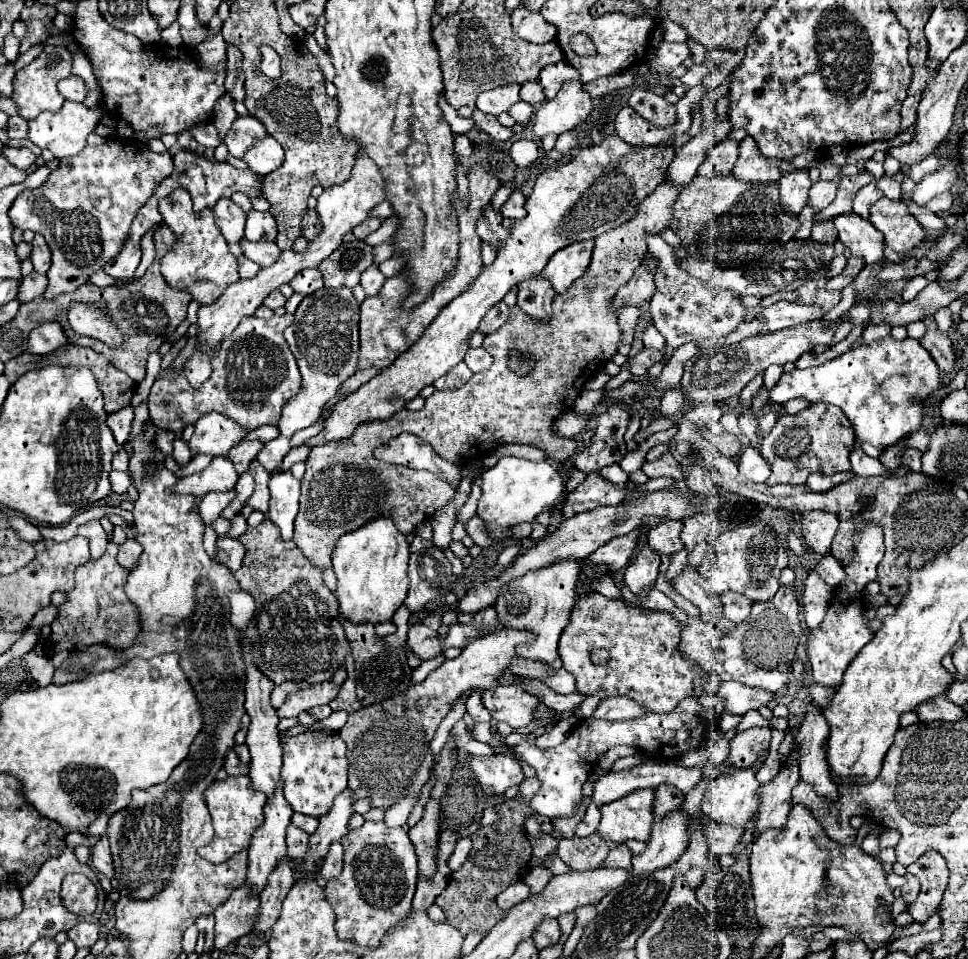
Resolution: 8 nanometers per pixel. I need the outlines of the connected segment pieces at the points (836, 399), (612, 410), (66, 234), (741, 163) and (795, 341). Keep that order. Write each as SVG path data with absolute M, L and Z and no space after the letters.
M885 336L821 366L783 372L769 396L779 404L799 396L805 396L809 402L835 404L853 424L857 440L885 450L919 430L933 394L941 386L943 382L937 364L917 340L895 340Z
M609 404L609 408L597 416L597 432L593 436L593 446L575 456L575 466L581 472L597 472L605 466L619 464L619 460L627 454L627 446L623 440L627 424L629 424L629 410L623 404Z
M93 132L87 138L87 148L83 148L77 156L63 158L59 168L53 170L37 190L23 190L15 198L9 210L9 218L15 228L29 228L43 234L53 252L53 264L47 272L49 286L43 296L51 300L63 292L75 292L81 284L87 282L89 274L103 270L107 262L115 260L115 256L121 252L137 210L153 196L161 180L171 176L171 170L173 158L169 152L155 154L137 140L129 139L124 143L120 139L101 138Z
M745 138L739 144L739 158L733 168L733 176L743 182L779 182L781 160L771 160L761 156L753 138Z
M815 320L803 326L793 326L785 330L777 330L765 336L751 336L737 344L713 344L707 348L699 348L693 358L685 362L685 374L681 378L683 392L693 402L723 402L731 396L737 396L749 380L755 378L757 372L763 372L771 364L787 364L795 362L803 352L809 352L815 344L829 344L835 334L837 324L831 328L823 328L823 320Z

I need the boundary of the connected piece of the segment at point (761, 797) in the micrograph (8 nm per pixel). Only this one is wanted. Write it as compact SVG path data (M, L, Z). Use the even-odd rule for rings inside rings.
M793 752L791 762L787 764L785 772L779 772L777 778L763 784L761 790L757 790L759 808L755 812L757 820L753 824L753 838L757 834L765 832L767 828L779 828L785 826L787 816L791 812L791 790L799 782L799 766L797 766L797 752Z

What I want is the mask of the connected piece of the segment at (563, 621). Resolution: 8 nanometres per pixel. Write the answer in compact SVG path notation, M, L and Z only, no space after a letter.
M565 560L541 570L531 570L525 576L511 580L507 588L495 600L495 610L499 614L499 622L505 628L525 630L535 634L533 642L525 646L517 646L517 656L523 660L545 662L549 668L559 670L561 658L557 654L557 642L563 628L569 624L569 614L575 604L575 584L579 580L579 564L577 560Z

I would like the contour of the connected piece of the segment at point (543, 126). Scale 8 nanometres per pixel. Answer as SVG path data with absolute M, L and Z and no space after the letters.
M569 80L561 86L553 100L543 102L533 116L533 134L541 140L543 136L563 134L581 124L593 110L589 94L583 90L579 80Z

